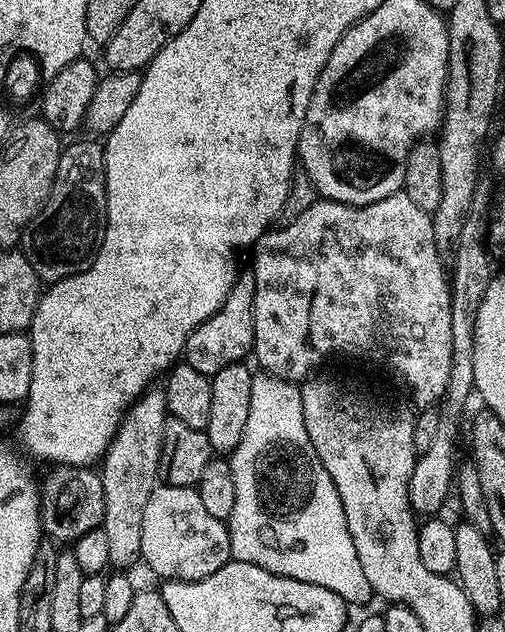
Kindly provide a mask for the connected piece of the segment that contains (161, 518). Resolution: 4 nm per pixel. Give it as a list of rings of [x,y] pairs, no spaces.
[[[157,485],[153,489],[153,493],[149,493],[149,501],[145,505],[145,517],[141,521],[141,559],[145,564],[151,566],[151,571],[155,575],[160,575],[160,580],[170,581],[172,579],[180,579],[181,581],[197,581],[209,577],[213,573],[217,573],[217,569],[221,569],[231,559],[231,546],[229,545],[229,531],[227,524],[222,519],[211,516],[206,509],[205,504],[201,502],[198,490],[195,487],[169,487],[166,485]]]

